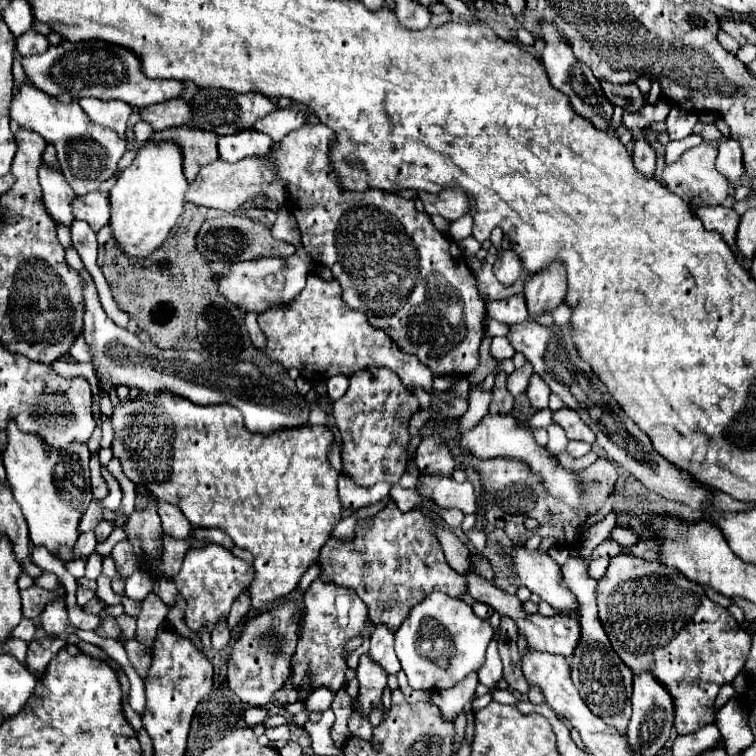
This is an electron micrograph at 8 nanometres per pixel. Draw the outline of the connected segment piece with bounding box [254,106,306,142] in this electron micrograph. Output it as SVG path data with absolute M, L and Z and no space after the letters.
M292 106L292 108L278 108L278 112L270 112L270 116L262 116L262 120L254 124L254 130L268 134L274 142L280 142L286 134L298 130L302 124L306 124L304 114L300 112L300 108Z

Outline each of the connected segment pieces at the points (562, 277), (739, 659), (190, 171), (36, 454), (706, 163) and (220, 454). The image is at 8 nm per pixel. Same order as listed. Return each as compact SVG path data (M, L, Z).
M552 264L550 268L534 274L524 286L530 318L550 314L558 304L562 304L564 292L566 292L566 272L560 264Z
M630 554L610 558L606 574L598 580L596 600L600 622L622 662L626 662L632 672L650 672L666 690L670 690L676 710L676 734L692 734L706 724L714 724L714 700L718 690L724 684L730 684L744 670L752 642L752 636L740 628L734 616L726 608L714 604L702 586L686 580L686 576L682 576L676 568L664 566L660 562L646 562Z
M184 124L182 128L166 128L160 132L154 132L150 136L152 142L164 142L172 140L182 150L184 160L184 176L188 182L192 182L198 174L198 170L218 158L218 136L214 132L198 130L190 124Z
M14 422L8 424L8 444L2 454L2 462L8 474L8 484L18 500L22 514L28 522L30 540L34 546L44 546L52 554L60 546L74 548L80 530L80 518L92 502L90 492L90 452L86 444L70 444L62 452L54 452L40 436L24 434L16 428Z
M704 142L700 146L686 150L676 162L664 166L666 188L692 206L718 206L718 204L722 204L722 200L728 196L730 182L720 172L716 172L714 158L716 158L716 146L710 142Z
M142 394L140 400L116 406L112 426L114 456L120 458L124 474L132 482L144 484L158 500L178 506L192 528L220 528L238 548L252 552L256 578L250 586L250 600L256 610L266 610L274 600L296 588L300 576L318 562L320 548L332 538L334 526L342 520L336 488L338 472L328 460L334 444L328 426L304 426L268 436L252 434L234 406L198 406L174 394Z

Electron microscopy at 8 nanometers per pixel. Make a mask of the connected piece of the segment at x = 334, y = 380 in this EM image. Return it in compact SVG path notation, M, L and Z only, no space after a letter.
M332 376L328 380L328 398L338 400L346 394L348 390L348 376Z

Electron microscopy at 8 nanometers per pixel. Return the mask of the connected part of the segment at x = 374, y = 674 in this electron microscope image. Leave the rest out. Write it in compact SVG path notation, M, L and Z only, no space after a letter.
M368 654L360 656L358 664L358 682L360 682L360 692L354 698L352 710L360 712L364 718L370 718L372 710L382 702L382 692L386 688L386 672L374 664Z

